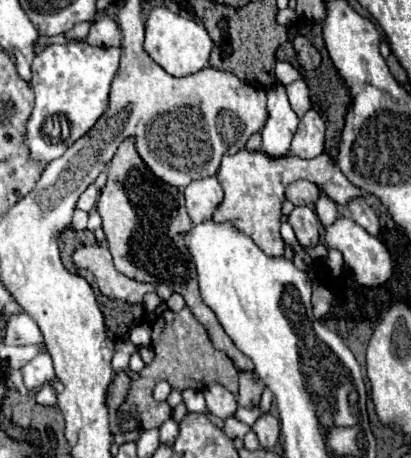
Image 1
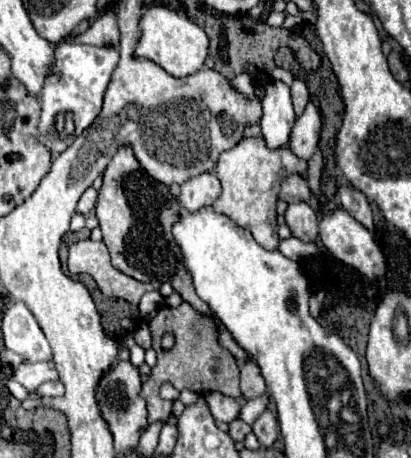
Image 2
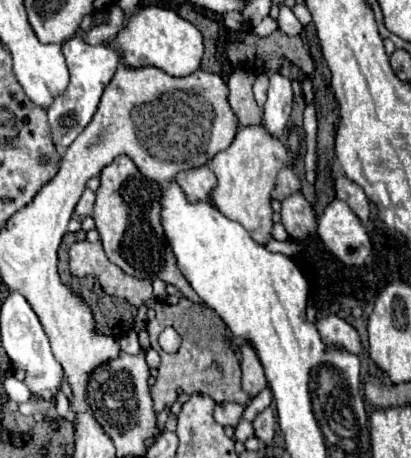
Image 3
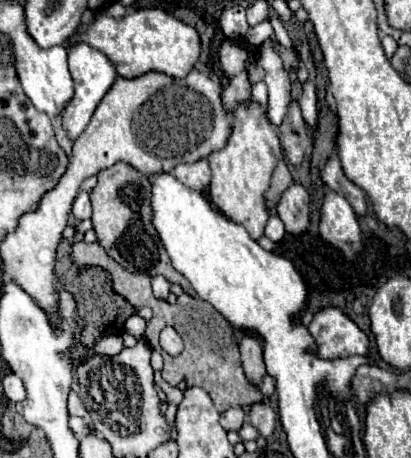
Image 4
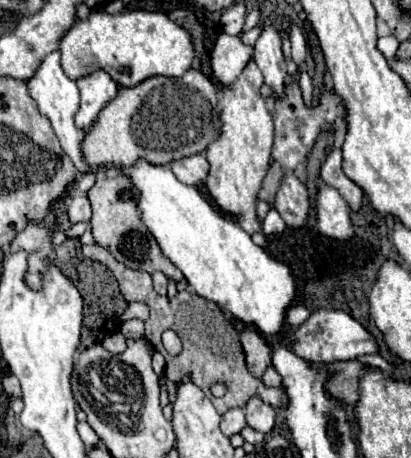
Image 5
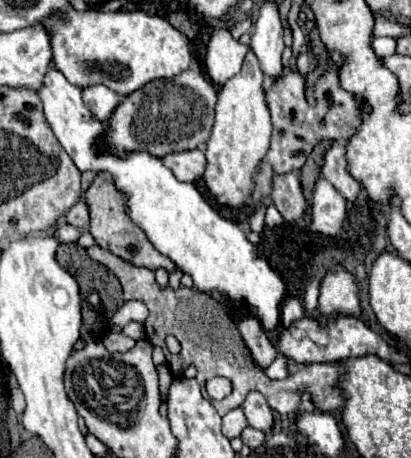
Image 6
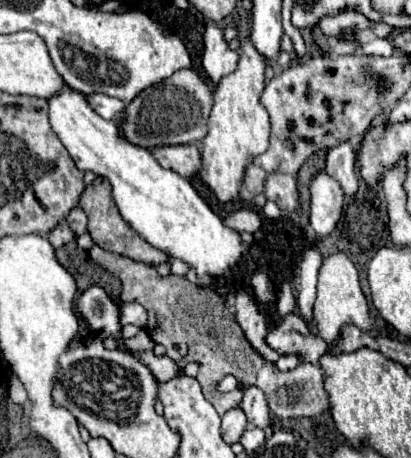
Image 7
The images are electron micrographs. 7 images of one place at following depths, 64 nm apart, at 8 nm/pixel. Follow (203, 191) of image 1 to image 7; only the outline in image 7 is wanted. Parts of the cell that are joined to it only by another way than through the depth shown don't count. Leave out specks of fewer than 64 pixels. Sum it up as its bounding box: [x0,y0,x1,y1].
[150,144,200,178]

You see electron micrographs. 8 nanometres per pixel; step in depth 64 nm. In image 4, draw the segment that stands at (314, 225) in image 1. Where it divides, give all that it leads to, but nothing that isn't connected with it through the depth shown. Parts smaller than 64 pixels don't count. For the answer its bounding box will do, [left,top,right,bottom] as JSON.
[278,182,310,234]

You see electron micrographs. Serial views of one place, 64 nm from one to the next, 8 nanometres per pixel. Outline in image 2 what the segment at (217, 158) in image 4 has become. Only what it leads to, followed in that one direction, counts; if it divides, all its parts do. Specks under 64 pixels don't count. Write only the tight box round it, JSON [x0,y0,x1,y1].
[214,136,306,250]

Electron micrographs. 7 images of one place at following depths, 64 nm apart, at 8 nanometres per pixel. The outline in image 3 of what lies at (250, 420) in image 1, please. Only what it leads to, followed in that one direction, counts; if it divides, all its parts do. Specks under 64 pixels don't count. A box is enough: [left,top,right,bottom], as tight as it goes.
[244,388,272,422]

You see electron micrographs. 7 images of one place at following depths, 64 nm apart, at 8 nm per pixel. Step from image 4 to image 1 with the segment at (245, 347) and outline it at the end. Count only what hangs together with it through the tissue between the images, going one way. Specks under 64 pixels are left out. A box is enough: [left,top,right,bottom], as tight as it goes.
[238,372,264,406]

